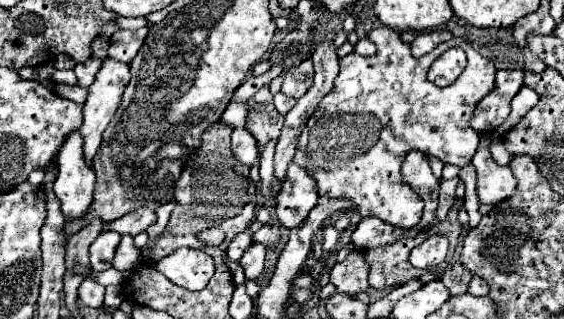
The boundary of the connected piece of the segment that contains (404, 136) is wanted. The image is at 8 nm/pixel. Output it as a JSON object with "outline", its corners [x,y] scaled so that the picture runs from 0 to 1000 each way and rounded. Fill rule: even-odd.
{"outline":[[[667,88],[660,94],[660,132],[667,138],[667,169],[656,182],[635,176],[631,163],[603,182],[603,232],[592,257],[592,282],[567,320],[567,332],[557,345],[557,357],[546,370],[525,458],[521,514],[535,520],[553,545],[553,558],[564,571],[564,608],[578,621],[621,621],[628,646],[638,658],[645,683],[670,677],[681,696],[691,696],[709,715],[730,715],[748,683],[752,633],[727,596],[727,583],[713,577],[709,520],[727,470],[745,470],[755,489],[773,489],[784,508],[826,520],[833,514],[844,464],[848,464],[848,420],[833,395],[833,370],[840,351],[844,320],[858,307],[872,270],[876,270],[876,201],[848,169],[833,138],[826,138],[816,119],[801,119],[794,138],[780,138],[766,163],[734,182],[727,169],[727,144],[709,125],[709,107],[695,88]],[[816,144],[826,176],[830,201],[819,226],[819,238],[791,270],[777,276],[766,257],[759,257],[755,226],[762,201],[794,150]]]}

